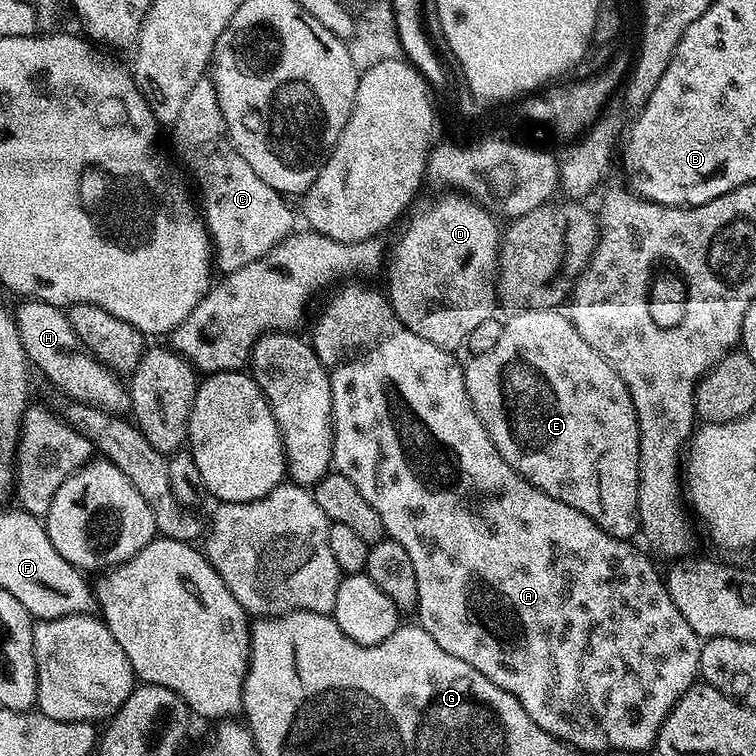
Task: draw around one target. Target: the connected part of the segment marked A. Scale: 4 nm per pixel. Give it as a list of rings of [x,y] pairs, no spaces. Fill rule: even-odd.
[[[344,282],[337,287],[341,288],[329,298],[324,312],[318,313],[316,321],[312,324],[310,343],[312,349],[318,354],[322,366],[328,371],[328,377],[330,378],[330,394],[332,395],[332,468],[346,478],[350,478],[350,482],[354,482],[354,486],[358,486],[358,494],[362,494],[362,498],[366,498],[366,502],[370,502],[370,506],[374,506],[374,510],[378,510],[385,533],[391,539],[399,542],[402,550],[406,550],[406,554],[410,554],[410,562],[414,562],[414,578],[418,578],[418,598],[416,599],[414,612],[415,615],[420,615],[420,620],[418,620],[419,627],[427,630],[430,638],[434,638],[434,642],[438,642],[438,646],[442,646],[442,650],[446,650],[446,654],[454,654],[454,658],[462,658],[462,662],[470,662],[470,666],[474,666],[474,670],[478,670],[478,674],[486,674],[486,678],[490,678],[490,682],[494,682],[494,686],[502,686],[502,690],[514,694],[514,698],[518,698],[518,702],[522,702],[522,710],[526,710],[526,714],[530,714],[532,721],[538,726],[542,726],[542,730],[546,730],[548,734],[564,741],[565,744],[571,744],[572,747],[580,749],[581,753],[644,752],[647,748],[649,751],[655,745],[662,722],[666,722],[666,718],[670,714],[672,707],[678,702],[678,698],[682,698],[682,694],[686,694],[686,690],[690,690],[690,686],[697,683],[700,676],[700,645],[702,637],[694,634],[694,630],[690,630],[690,622],[686,622],[686,618],[682,618],[682,614],[678,614],[678,606],[674,606],[674,602],[670,598],[668,588],[664,584],[664,576],[661,569],[659,572],[646,557],[640,556],[639,550],[634,546],[635,543],[627,540],[616,540],[613,536],[608,536],[594,521],[586,518],[586,514],[582,514],[582,510],[574,510],[574,506],[566,506],[566,502],[558,502],[558,498],[550,498],[550,494],[538,490],[530,481],[521,478],[506,462],[506,458],[502,458],[502,454],[498,454],[498,450],[494,446],[486,426],[482,426],[482,422],[478,418],[478,414],[468,397],[461,361],[456,361],[452,357],[455,355],[449,349],[434,346],[434,342],[426,342],[426,338],[418,338],[418,334],[414,334],[414,330],[406,327],[394,314],[391,304],[388,303],[387,295],[381,289],[379,292],[378,289],[367,288],[364,284],[367,283]]]

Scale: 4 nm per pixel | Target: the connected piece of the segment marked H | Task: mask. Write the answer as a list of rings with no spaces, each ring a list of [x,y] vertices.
[[[24,298],[14,308],[16,325],[18,326],[18,338],[22,338],[22,346],[28,355],[28,363],[33,369],[40,368],[40,372],[56,388],[61,388],[69,397],[69,401],[77,404],[89,404],[95,408],[101,408],[107,412],[124,414],[131,409],[132,394],[127,383],[124,384],[119,375],[107,368],[101,360],[97,360],[88,347],[81,342],[74,326],[70,326],[67,311],[55,304],[47,304],[35,298]]]

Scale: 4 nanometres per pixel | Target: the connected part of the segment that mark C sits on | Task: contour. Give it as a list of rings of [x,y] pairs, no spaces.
[[[212,79],[194,82],[194,90],[190,90],[186,102],[182,102],[182,110],[178,110],[178,118],[171,125],[170,132],[181,162],[188,167],[187,175],[196,179],[198,204],[202,209],[204,226],[208,230],[215,267],[221,273],[242,270],[242,266],[258,262],[270,254],[278,242],[292,235],[292,223],[296,216],[291,206],[284,201],[287,200],[285,193],[266,186],[266,182],[254,174],[250,162],[238,154],[228,137],[226,118],[222,118],[218,90]]]

